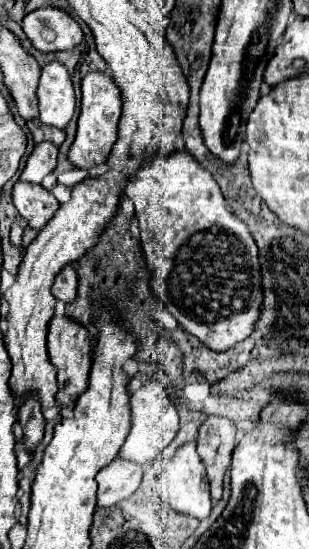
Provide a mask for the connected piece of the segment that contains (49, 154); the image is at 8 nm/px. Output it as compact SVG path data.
M52 142L38 144L28 158L26 168L22 170L20 180L40 184L44 180L44 176L56 168L56 158L58 158L58 148Z

